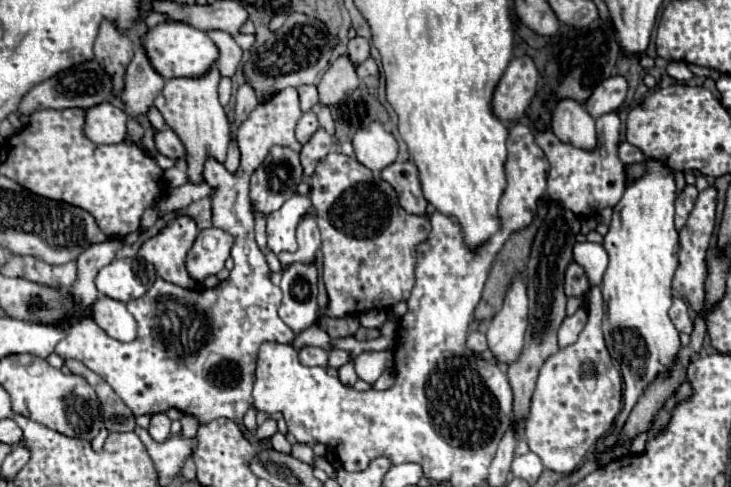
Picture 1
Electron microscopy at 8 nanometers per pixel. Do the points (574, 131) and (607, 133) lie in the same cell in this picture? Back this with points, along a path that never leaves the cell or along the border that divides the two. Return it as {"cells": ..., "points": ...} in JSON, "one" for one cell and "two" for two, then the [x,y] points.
{"cells":"two","points":[[551,131],[566,144],[571,144],[582,150],[594,151],[598,143],[595,119]]}

